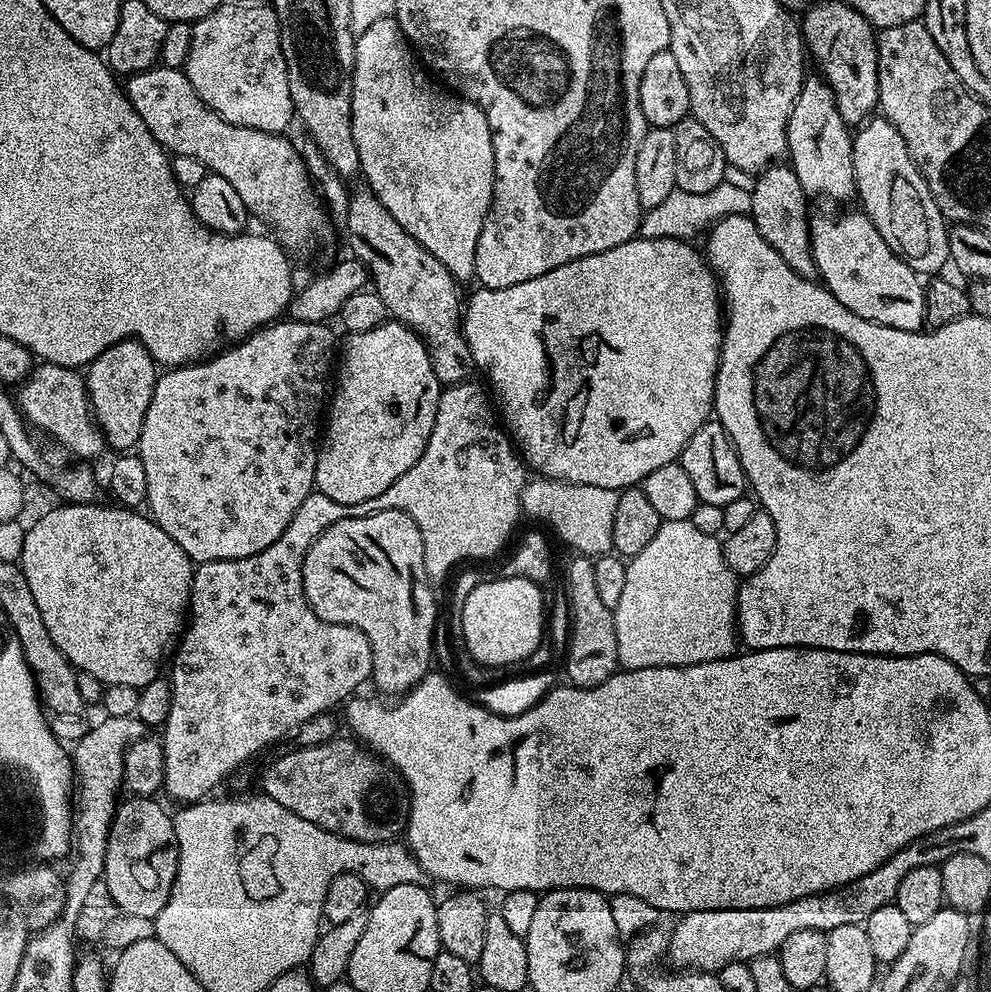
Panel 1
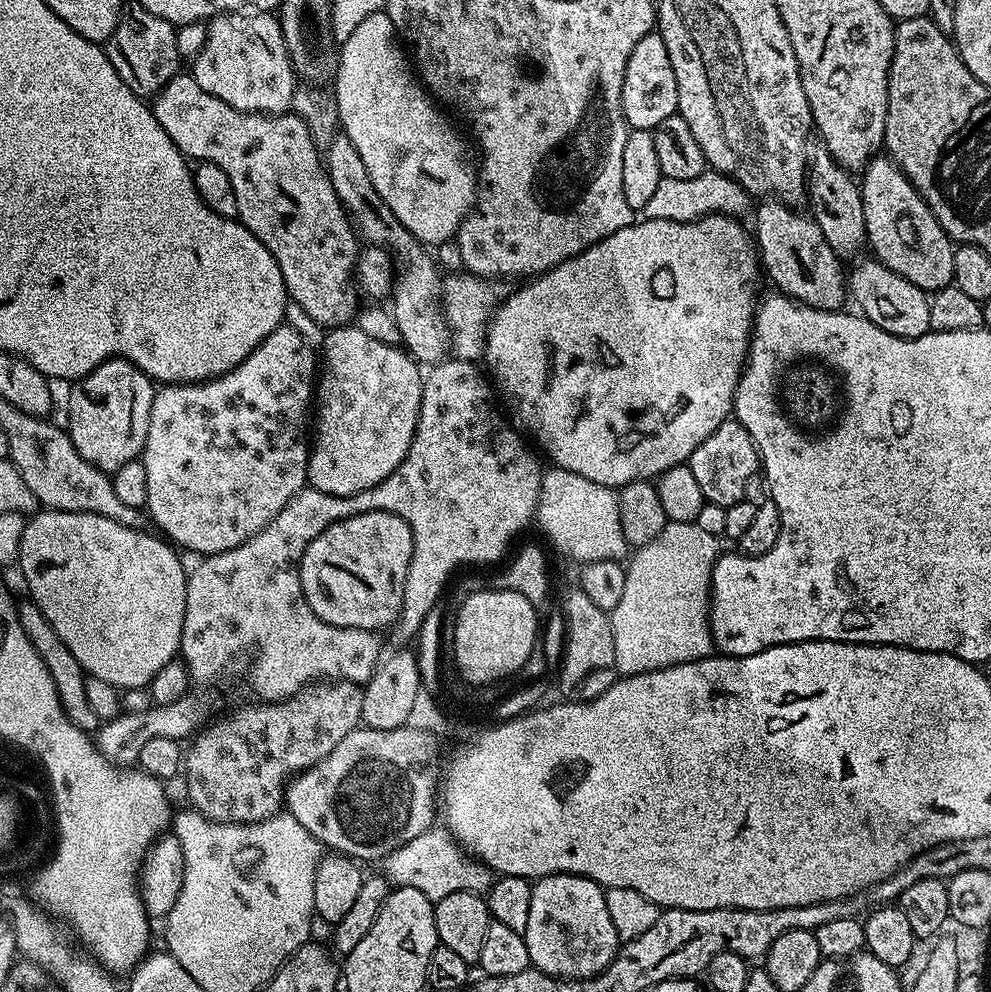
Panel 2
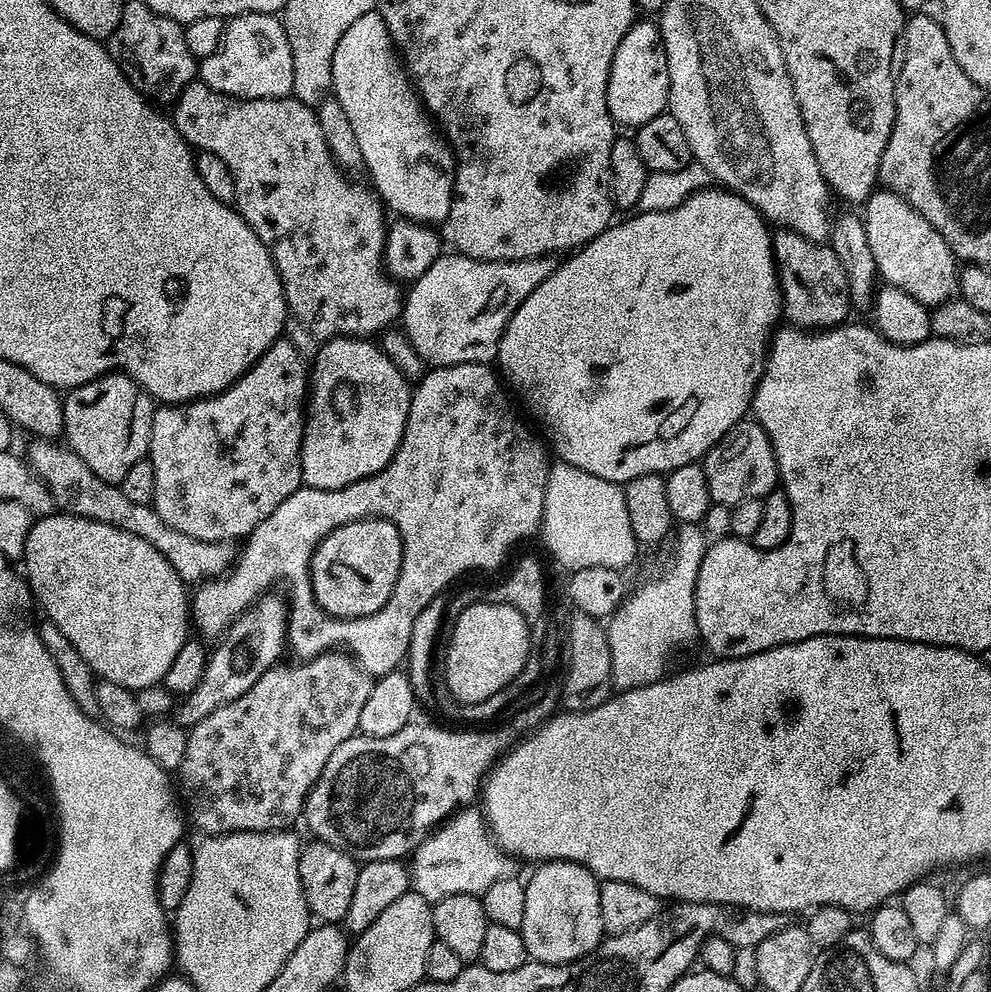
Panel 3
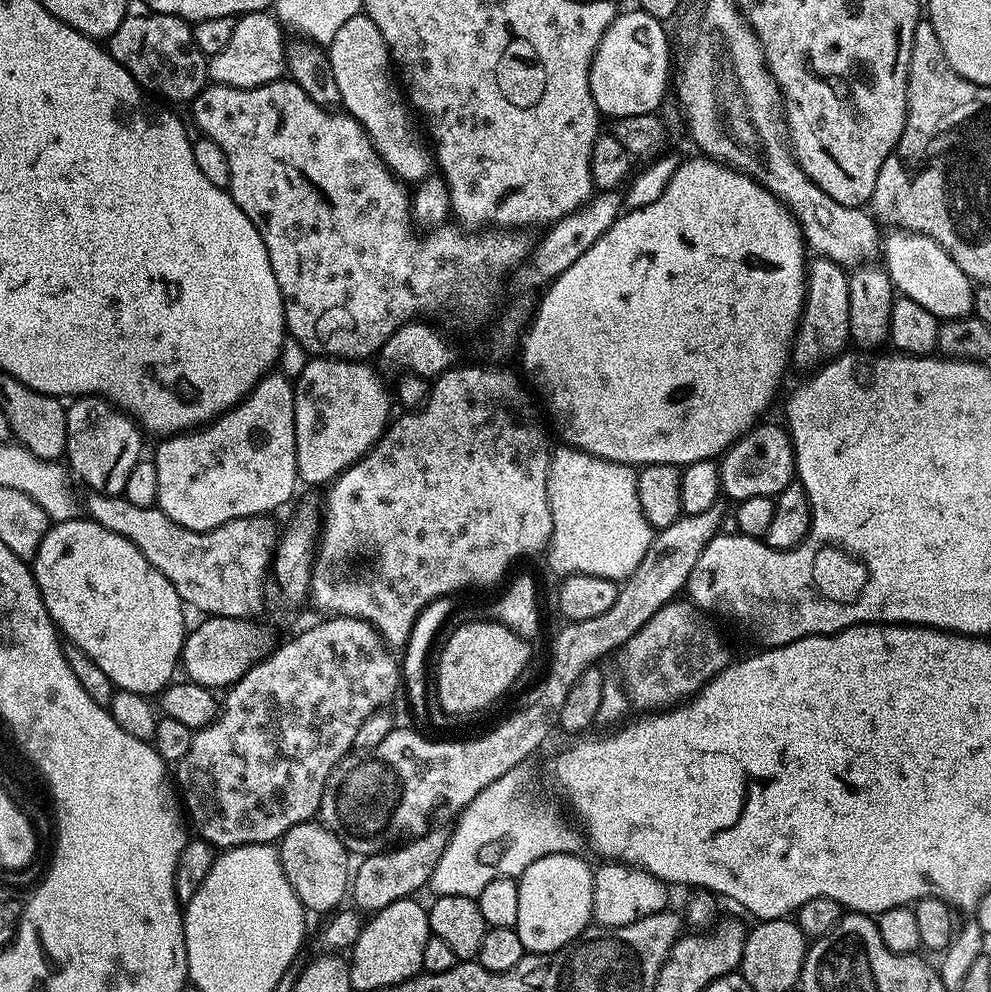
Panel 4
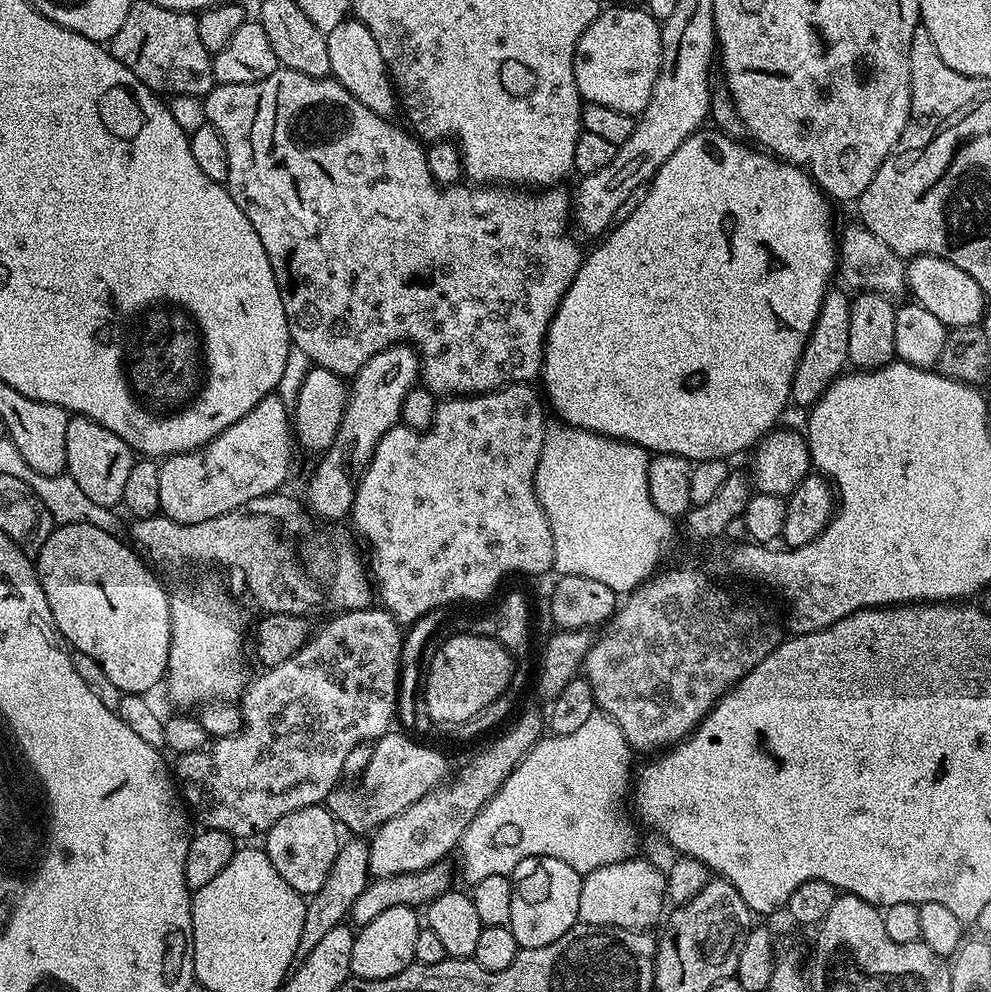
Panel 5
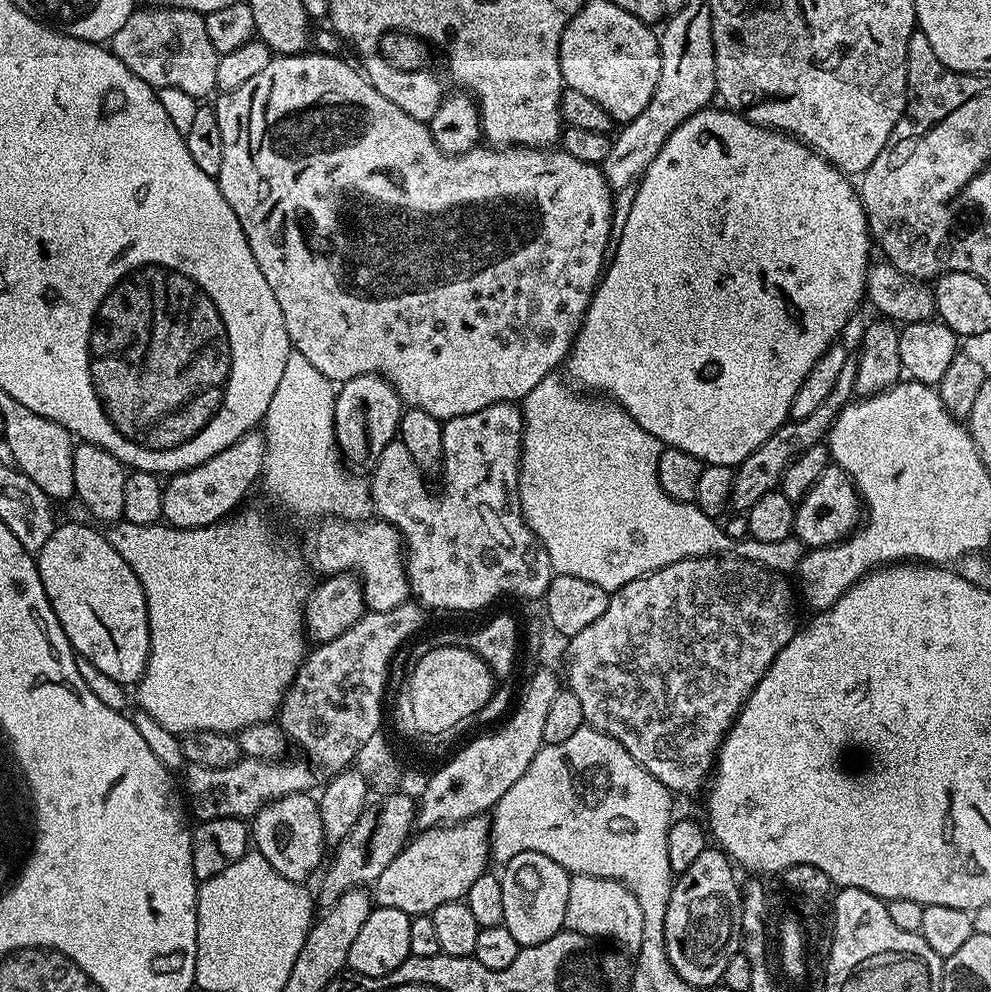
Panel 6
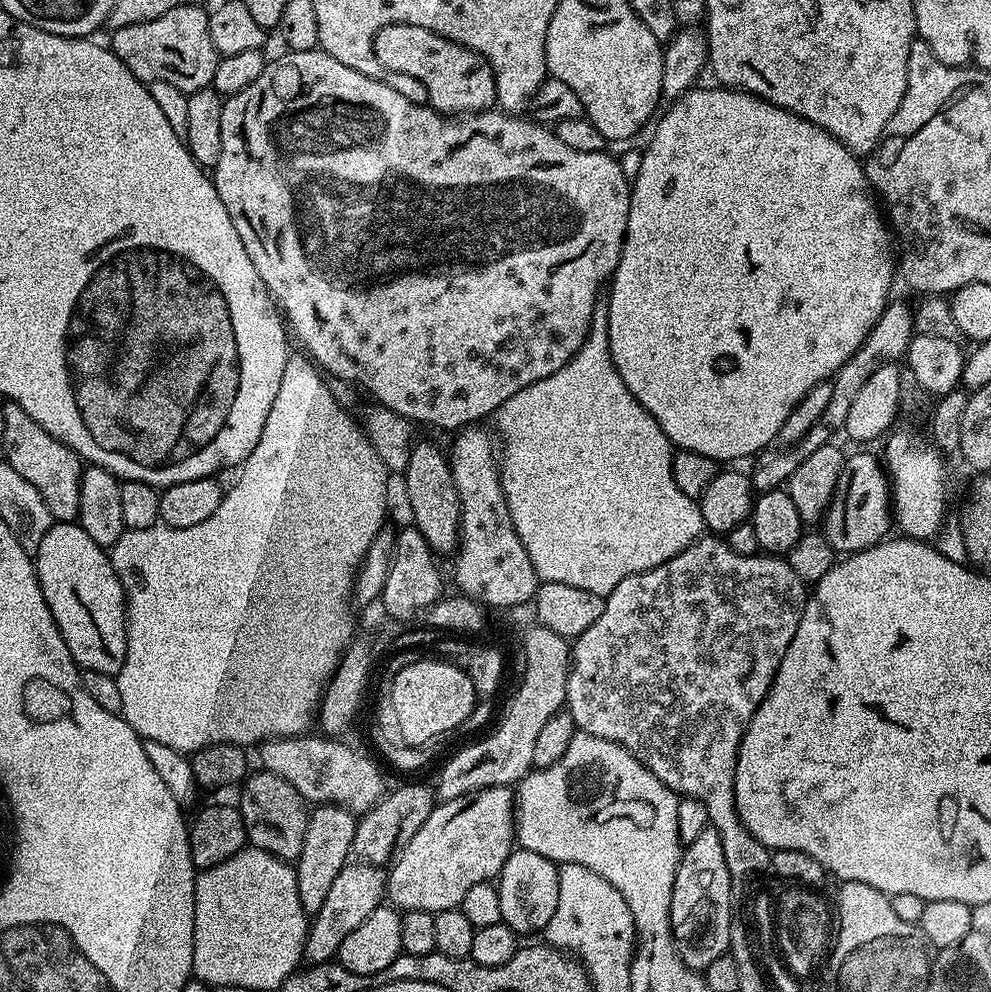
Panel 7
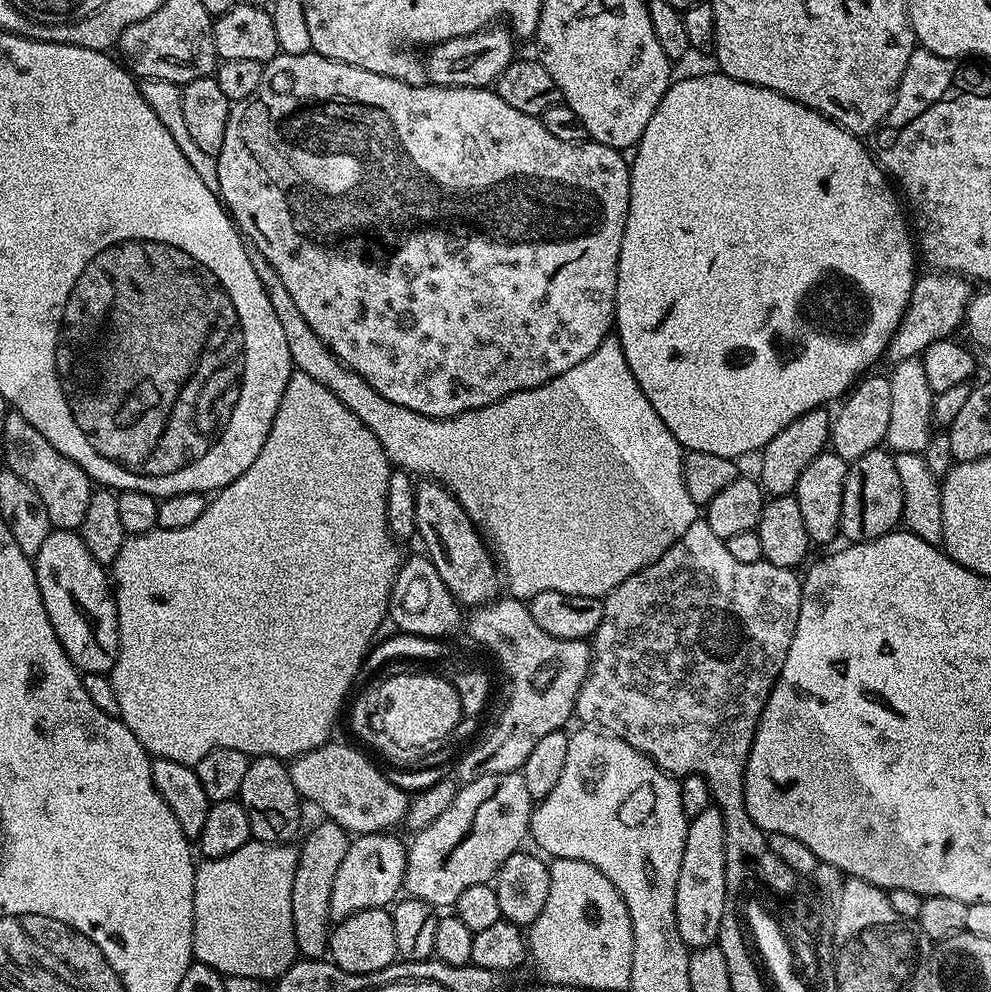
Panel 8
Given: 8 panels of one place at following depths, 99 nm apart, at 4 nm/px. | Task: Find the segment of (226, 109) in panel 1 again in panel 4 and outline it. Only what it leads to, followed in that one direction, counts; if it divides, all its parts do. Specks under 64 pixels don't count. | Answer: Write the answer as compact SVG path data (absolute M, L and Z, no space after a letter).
M271 11L246 12L237 19L234 35L224 49L210 57L208 78L213 84L231 88L257 88L281 79L286 72L285 29Z

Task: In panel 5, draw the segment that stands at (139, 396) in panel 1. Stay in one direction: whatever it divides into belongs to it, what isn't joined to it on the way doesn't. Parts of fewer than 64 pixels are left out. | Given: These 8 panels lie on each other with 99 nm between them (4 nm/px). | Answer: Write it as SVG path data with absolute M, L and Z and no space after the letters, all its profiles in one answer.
M73 415L66 426L66 462L67 475L78 482L82 494L86 494L90 502L110 509L115 509L121 503L122 489L126 487L134 453L130 445L118 438L118 434L84 416Z

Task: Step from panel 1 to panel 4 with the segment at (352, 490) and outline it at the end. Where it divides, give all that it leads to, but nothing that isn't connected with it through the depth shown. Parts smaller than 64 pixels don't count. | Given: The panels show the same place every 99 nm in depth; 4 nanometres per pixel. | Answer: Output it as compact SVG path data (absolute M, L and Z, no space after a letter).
M316 356L309 359L306 370L295 377L296 475L303 483L305 480L321 486L331 484L341 472L360 461L384 435L394 400L390 388L370 365L359 360Z

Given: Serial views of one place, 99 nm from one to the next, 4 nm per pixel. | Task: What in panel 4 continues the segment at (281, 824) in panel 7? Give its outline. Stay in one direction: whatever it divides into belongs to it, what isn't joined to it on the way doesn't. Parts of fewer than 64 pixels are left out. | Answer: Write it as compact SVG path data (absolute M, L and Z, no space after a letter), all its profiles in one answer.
M312 818L301 819L299 824L290 826L290 830L280 837L278 851L282 870L304 909L309 913L331 914L343 905L340 903L346 900L350 892L350 853L325 824Z

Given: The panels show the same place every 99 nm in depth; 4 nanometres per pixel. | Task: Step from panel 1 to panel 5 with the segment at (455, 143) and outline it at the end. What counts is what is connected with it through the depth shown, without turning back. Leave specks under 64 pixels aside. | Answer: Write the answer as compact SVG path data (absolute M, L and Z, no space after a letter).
M346 18L338 26L334 26L332 32L327 33L327 38L334 79L346 90L350 90L350 94L354 94L354 98L358 98L358 102L362 102L367 108L385 118L391 117L391 112L397 111L398 97L396 89L392 87L392 77L388 74L388 64L382 58L382 50L378 50L378 42L374 42L374 34L370 34L370 30L360 20Z

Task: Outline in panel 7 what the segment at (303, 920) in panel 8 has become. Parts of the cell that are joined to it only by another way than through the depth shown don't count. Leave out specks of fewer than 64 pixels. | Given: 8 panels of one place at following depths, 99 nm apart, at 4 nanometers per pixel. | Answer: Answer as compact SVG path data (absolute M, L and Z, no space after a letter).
M321 804L309 811L306 838L302 838L302 854L294 862L298 898L305 912L315 914L322 910L322 902L326 902L326 893L330 891L334 878L338 878L344 865L349 863L353 855L352 843L355 840L357 821L357 813L339 808L336 804Z

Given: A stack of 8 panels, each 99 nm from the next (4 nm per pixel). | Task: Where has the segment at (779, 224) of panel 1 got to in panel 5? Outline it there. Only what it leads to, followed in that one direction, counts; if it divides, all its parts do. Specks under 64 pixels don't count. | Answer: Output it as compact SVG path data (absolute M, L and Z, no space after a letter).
M829 287L824 295L824 301L820 304L820 313L814 322L814 330L802 350L802 358L794 370L792 379L792 394L790 397L793 405L811 409L826 394L826 390L832 385L832 381L841 375L849 367L848 351L850 350L850 310L852 301L849 293L843 287Z

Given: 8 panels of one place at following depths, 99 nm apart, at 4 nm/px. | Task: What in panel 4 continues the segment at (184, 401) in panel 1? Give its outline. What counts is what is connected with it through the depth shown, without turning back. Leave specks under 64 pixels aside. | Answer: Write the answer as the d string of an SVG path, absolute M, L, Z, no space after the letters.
M269 374L264 376L253 386L251 392L229 408L223 416L216 417L215 420L195 429L163 437L156 448L154 459L158 470L158 498L156 504L172 521L186 530L195 532L209 532L234 518L246 518L247 516L267 516L275 513L275 508L280 508L296 492L298 477L296 475L296 431L294 430L294 394L296 389L293 381L283 374Z

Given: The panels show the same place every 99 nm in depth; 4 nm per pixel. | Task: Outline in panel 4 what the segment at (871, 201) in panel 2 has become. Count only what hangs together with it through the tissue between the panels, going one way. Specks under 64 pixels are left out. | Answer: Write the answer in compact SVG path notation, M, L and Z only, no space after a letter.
M903 230L889 233L882 240L882 264L892 280L893 289L900 296L918 302L918 306L930 310L930 314L934 314L940 322L957 320L972 312L972 281L962 274L962 270L958 270L958 262L954 262L954 258L950 258L950 254L946 254L934 238Z

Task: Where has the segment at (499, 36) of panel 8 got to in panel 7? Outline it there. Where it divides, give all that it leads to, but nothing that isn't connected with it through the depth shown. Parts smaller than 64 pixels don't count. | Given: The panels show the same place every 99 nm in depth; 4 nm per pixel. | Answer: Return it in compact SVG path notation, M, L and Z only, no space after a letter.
M391 24L382 26L374 34L374 58L378 58L381 68L410 74L426 86L428 104L441 114L471 114L487 112L496 104L496 79L487 56L479 56L461 44L455 44L436 32L422 26Z

